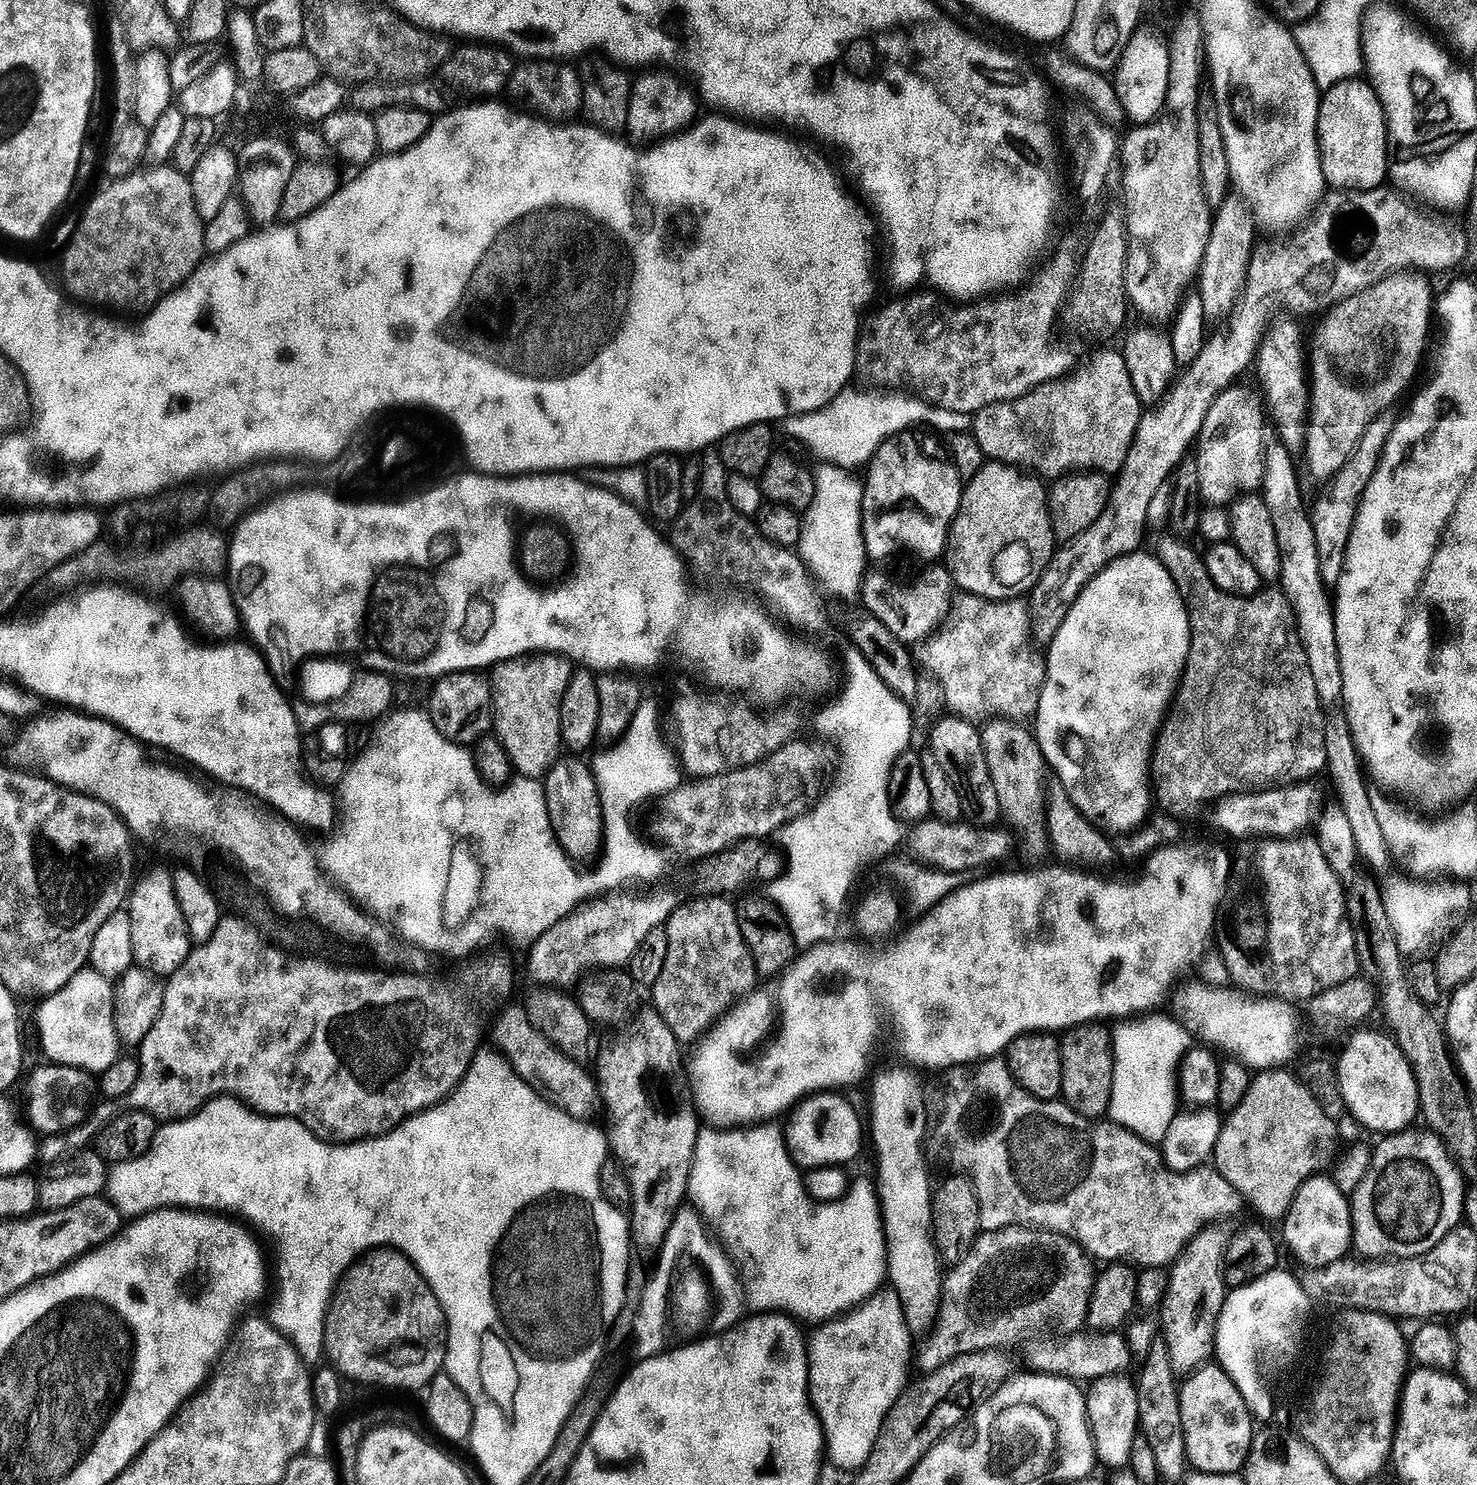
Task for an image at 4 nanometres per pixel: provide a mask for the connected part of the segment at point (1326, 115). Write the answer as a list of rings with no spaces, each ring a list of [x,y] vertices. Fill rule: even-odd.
[[[1364,78],[1344,80],[1327,89],[1320,98],[1318,130],[1324,179],[1346,194],[1383,189],[1390,176],[1388,120],[1376,89]]]

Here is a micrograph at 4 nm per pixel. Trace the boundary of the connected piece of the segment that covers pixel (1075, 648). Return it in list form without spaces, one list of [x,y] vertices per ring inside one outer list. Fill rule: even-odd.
[[[1144,550],[1121,555],[1086,585],[1061,628],[1050,640],[1052,649],[1046,652],[1048,673],[1034,717],[1034,735],[1040,741],[1045,761],[1060,785],[1065,788],[1074,776],[1078,776],[1076,770],[1086,760],[1082,754],[1090,752],[1096,758],[1098,784],[1118,784],[1122,786],[1122,792],[1126,784],[1126,792],[1140,794],[1142,814],[1150,814],[1144,806],[1154,806],[1154,790],[1144,790],[1144,787],[1150,783],[1152,750],[1156,747],[1156,738],[1169,707],[1165,700],[1160,700],[1160,680],[1164,680],[1164,672],[1168,672],[1168,692],[1176,694],[1190,654],[1191,637],[1188,608],[1170,574],[1155,555],[1147,556]],[[1108,672],[1112,672],[1116,680],[1108,680]],[[1128,680],[1132,680],[1136,688],[1140,688],[1140,680],[1152,680],[1152,688],[1156,688],[1156,692],[1116,692],[1116,688],[1108,692],[1108,684],[1128,688]]]

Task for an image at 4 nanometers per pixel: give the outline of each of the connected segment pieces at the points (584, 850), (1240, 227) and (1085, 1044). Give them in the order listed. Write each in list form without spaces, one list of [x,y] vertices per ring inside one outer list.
[[[561,758],[548,771],[543,781],[548,817],[552,833],[569,860],[592,860],[601,855],[604,846],[604,807],[600,804],[600,788],[596,785],[593,769],[580,758]]]
[[[1230,200],[1222,204],[1213,217],[1210,242],[1203,255],[1202,266],[1196,279],[1196,290],[1202,298],[1205,325],[1225,325],[1232,316],[1246,287],[1248,267],[1256,248],[1254,243],[1255,221],[1247,214],[1245,207]]]
[[[1103,1023],[1080,1024],[1059,1037],[1062,1054],[1062,1100],[1082,1120],[1100,1122],[1112,1111],[1114,1090],[1114,1050],[1112,1032]]]

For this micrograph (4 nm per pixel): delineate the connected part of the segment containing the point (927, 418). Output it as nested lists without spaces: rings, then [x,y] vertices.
[[[845,390],[817,412],[785,419],[782,427],[794,439],[801,440],[817,456],[817,461],[849,470],[857,470],[856,468],[860,467],[863,469],[889,436],[915,429],[915,424],[929,424],[930,427],[944,432],[943,434],[967,432],[971,429],[973,417],[961,412],[947,412],[941,408],[933,408],[923,400],[909,398],[904,394],[868,392]]]

